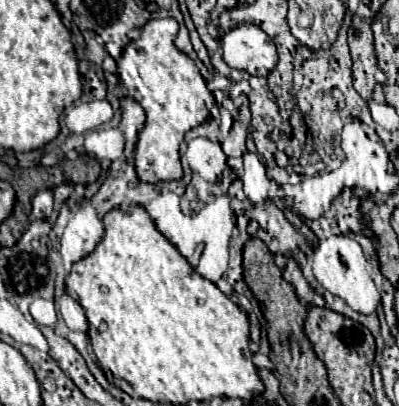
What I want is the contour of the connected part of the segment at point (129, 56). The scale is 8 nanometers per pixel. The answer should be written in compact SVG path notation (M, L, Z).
M171 18L149 20L141 28L141 36L129 42L117 60L117 76L121 86L127 90L127 96L137 100L147 114L145 126L135 144L135 172L141 182L155 184L159 180L179 180L183 176L179 142L183 140L185 132L205 122L209 108L215 104L215 98L195 62L175 48L173 40L177 30L179 24L175 24Z

